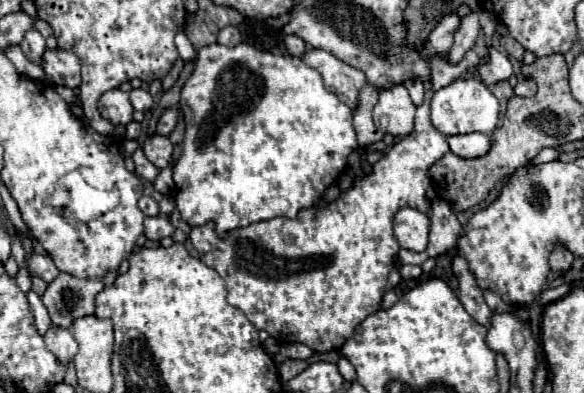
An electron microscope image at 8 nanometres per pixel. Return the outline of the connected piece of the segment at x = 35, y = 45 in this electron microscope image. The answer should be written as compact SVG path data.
M31 28L25 34L25 38L19 46L21 46L23 54L27 56L27 60L31 60L33 64L39 64L39 66L43 64L43 52L47 50L47 46L45 46L45 38L35 28Z

